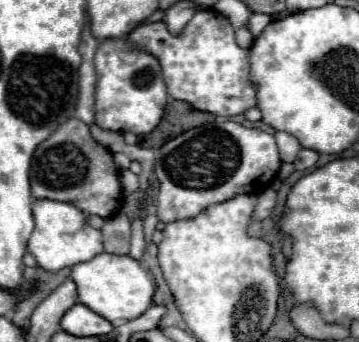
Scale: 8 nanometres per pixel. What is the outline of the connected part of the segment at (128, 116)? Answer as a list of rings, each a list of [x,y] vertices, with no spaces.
[[[126,38],[102,40],[96,50],[96,90],[94,90],[94,118],[96,126],[112,132],[150,134],[164,116],[168,90],[162,78],[162,68],[156,56],[136,50]]]

